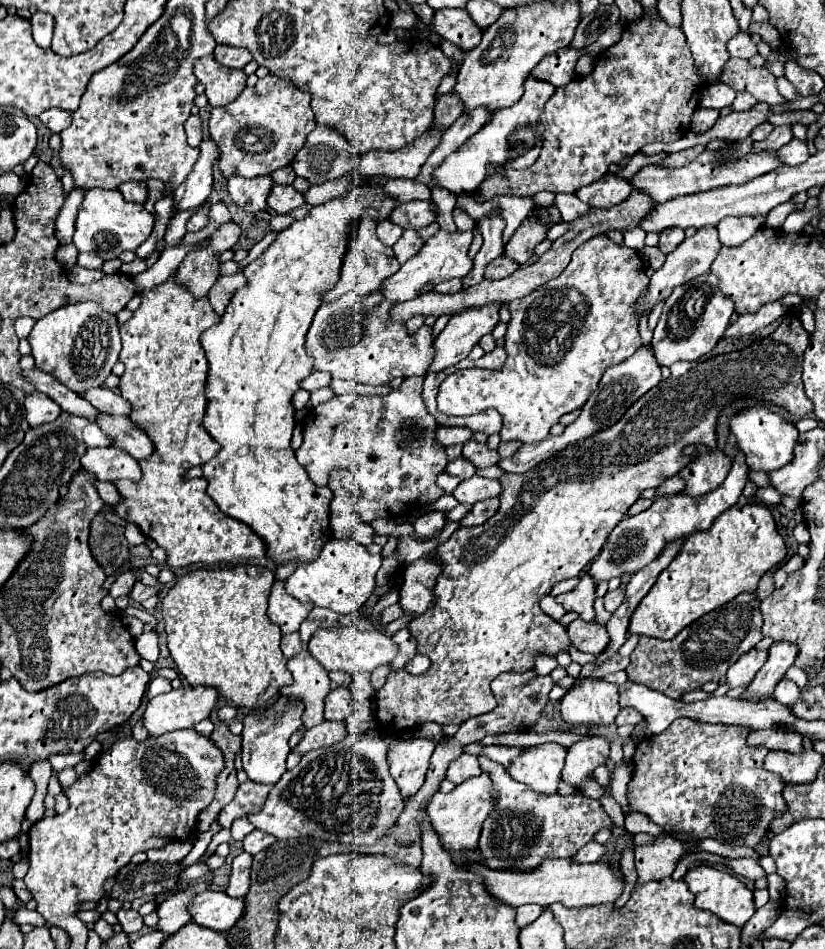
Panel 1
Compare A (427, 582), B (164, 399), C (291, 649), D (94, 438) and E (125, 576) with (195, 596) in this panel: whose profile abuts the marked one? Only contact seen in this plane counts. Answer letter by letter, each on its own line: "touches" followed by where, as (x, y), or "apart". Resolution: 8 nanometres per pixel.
A: apart
B: touches (241, 563)
C: touches (280, 648)
D: apart
E: apart

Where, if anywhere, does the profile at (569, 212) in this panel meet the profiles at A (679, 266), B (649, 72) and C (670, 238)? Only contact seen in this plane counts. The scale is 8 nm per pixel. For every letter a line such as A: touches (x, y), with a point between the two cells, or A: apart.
A: apart
B: touches (565, 193)
C: apart

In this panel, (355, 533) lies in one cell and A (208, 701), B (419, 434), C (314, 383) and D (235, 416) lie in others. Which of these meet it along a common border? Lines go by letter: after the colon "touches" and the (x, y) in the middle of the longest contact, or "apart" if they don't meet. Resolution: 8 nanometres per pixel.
A: apart
B: touches (356, 512)
C: apart
D: touches (329, 516)

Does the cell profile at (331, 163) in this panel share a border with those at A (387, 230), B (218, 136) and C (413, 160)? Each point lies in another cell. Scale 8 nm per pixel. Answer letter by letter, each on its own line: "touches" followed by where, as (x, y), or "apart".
A: apart
B: touches (304, 143)
C: touches (355, 161)

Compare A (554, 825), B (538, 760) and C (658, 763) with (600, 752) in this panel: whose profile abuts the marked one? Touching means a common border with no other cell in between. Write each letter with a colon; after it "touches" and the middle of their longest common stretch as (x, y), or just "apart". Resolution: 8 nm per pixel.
A: touches (588, 796)
B: touches (564, 763)
C: apart

